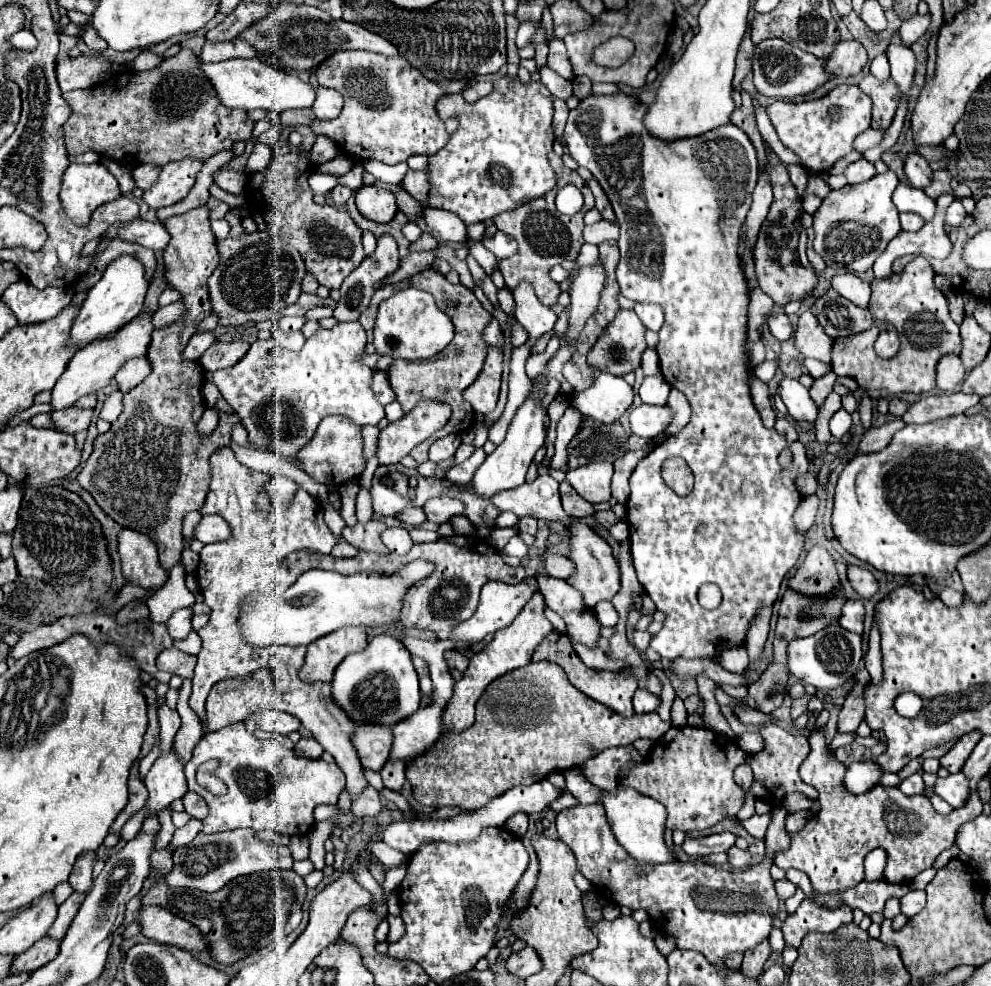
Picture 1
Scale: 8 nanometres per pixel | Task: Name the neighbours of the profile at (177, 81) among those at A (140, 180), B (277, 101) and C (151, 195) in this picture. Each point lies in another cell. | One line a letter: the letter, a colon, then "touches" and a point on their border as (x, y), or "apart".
A: touches (149, 163)
B: touches (215, 92)
C: touches (182, 159)

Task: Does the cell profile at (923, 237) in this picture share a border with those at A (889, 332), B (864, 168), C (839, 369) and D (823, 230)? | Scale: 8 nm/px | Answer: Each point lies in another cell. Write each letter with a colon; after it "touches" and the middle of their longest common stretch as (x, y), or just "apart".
A: apart
B: apart
C: touches (920, 256)
D: touches (885, 248)

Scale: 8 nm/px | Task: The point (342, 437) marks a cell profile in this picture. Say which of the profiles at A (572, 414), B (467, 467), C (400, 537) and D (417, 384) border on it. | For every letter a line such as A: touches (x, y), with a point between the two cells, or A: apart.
A: apart
B: apart
C: apart
D: apart

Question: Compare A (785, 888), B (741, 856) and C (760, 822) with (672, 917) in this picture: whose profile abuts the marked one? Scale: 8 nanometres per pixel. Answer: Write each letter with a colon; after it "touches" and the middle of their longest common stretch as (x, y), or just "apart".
A: touches (775, 891)
B: touches (738, 869)
C: touches (767, 825)

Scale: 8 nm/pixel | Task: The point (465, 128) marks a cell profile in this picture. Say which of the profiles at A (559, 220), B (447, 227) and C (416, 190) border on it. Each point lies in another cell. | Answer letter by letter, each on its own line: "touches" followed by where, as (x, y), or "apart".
A: touches (540, 195)
B: touches (449, 211)
C: touches (429, 185)

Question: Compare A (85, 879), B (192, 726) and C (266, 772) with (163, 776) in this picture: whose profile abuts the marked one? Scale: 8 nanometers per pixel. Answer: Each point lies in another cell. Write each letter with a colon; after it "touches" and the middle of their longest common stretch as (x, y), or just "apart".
A: apart
B: touches (177, 758)
C: touches (185, 778)

